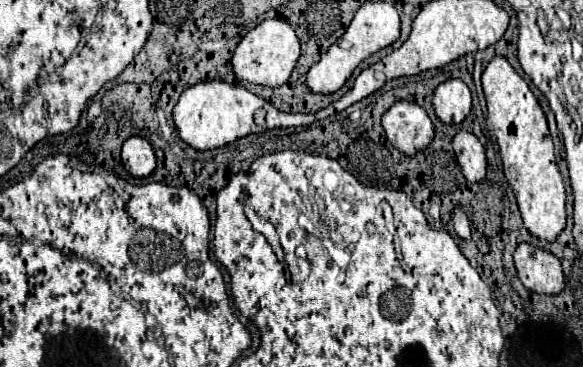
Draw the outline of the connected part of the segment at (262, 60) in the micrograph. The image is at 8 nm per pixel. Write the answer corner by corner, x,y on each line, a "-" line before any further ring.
264,20
238,42
232,54
232,68
236,80
240,82
252,82
276,88
288,82
298,58
300,58
300,42
290,24
284,20

